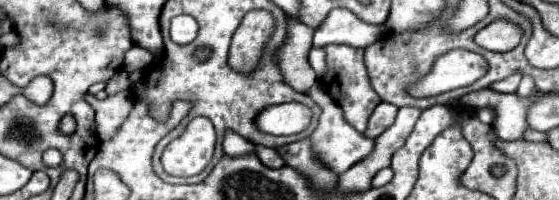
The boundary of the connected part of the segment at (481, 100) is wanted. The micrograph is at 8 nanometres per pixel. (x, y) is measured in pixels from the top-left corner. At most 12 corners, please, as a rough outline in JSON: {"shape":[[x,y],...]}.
{"shape":[[480,89],[460,97],[472,111],[494,109],[492,127],[504,141],[526,131],[530,97]]}

